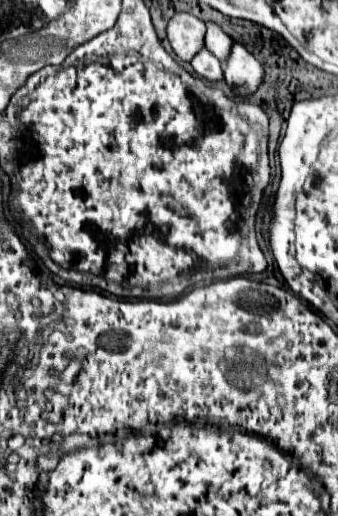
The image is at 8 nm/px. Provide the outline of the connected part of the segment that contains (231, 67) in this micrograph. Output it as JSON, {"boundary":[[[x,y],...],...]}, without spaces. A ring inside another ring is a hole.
{"boundary":[[[238,42],[232,44],[228,60],[224,62],[222,70],[224,70],[226,82],[232,86],[232,90],[238,96],[252,94],[260,86],[264,76],[260,62],[244,48],[244,44],[238,44]]]}

